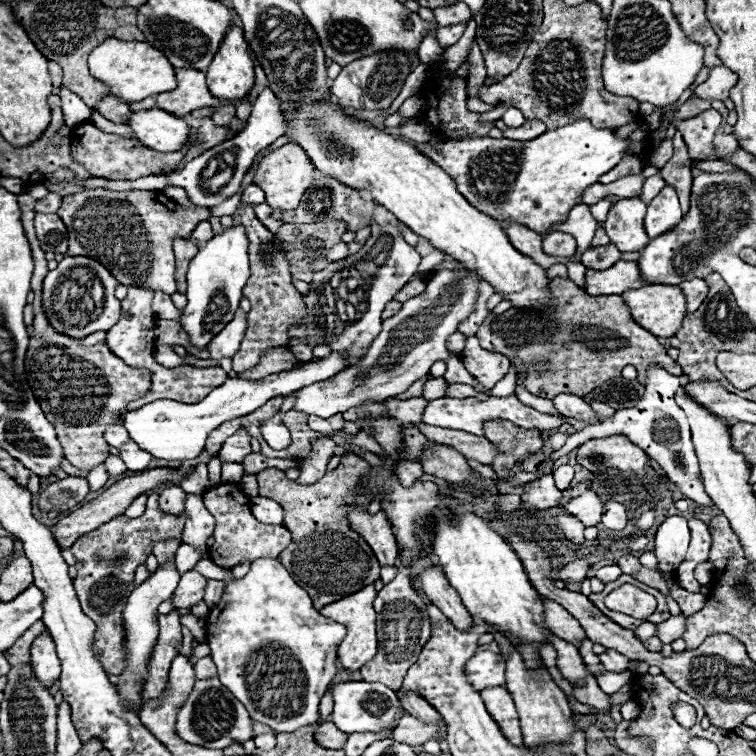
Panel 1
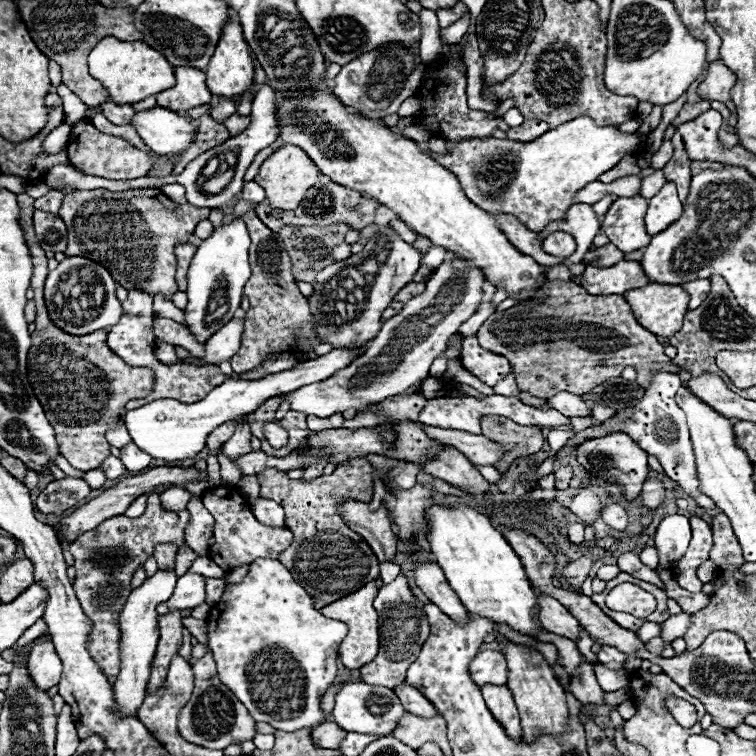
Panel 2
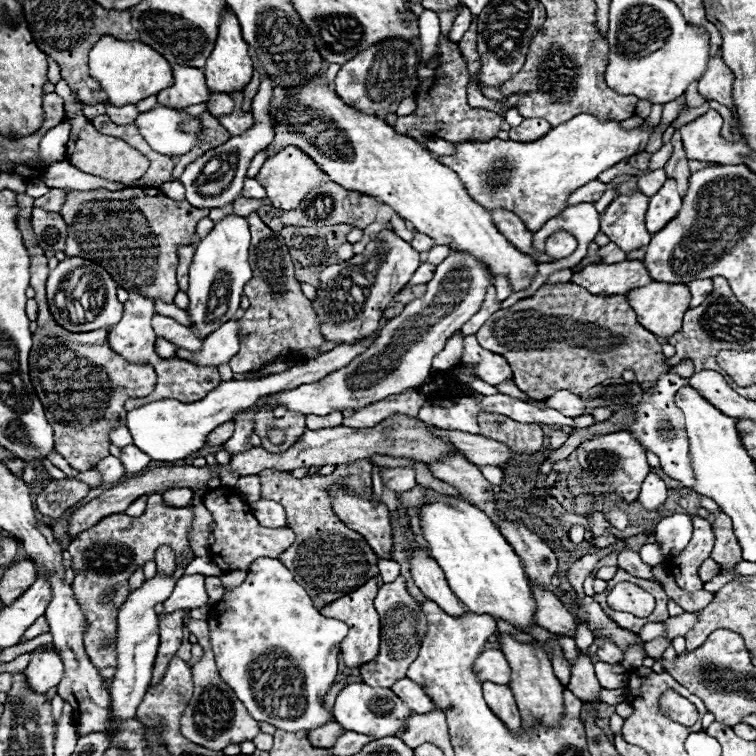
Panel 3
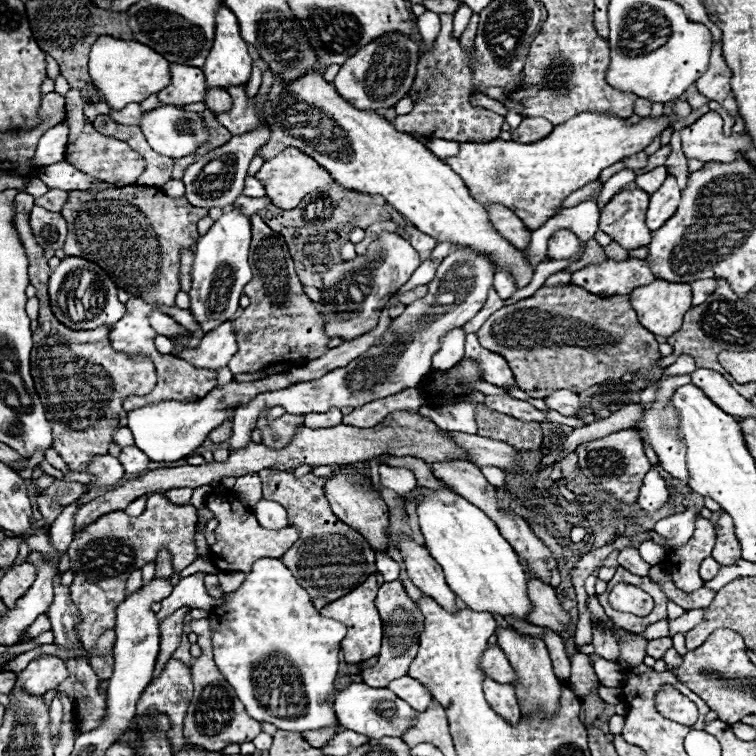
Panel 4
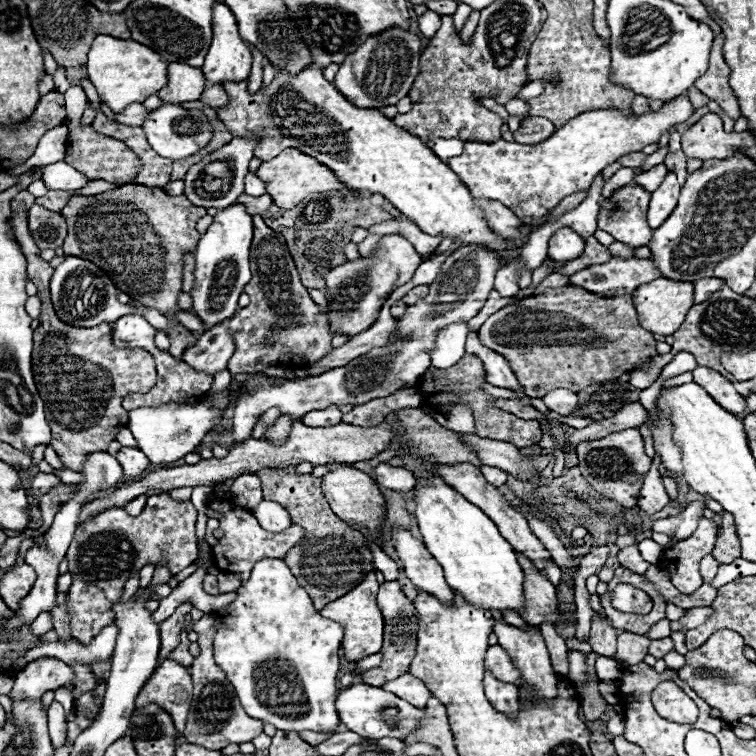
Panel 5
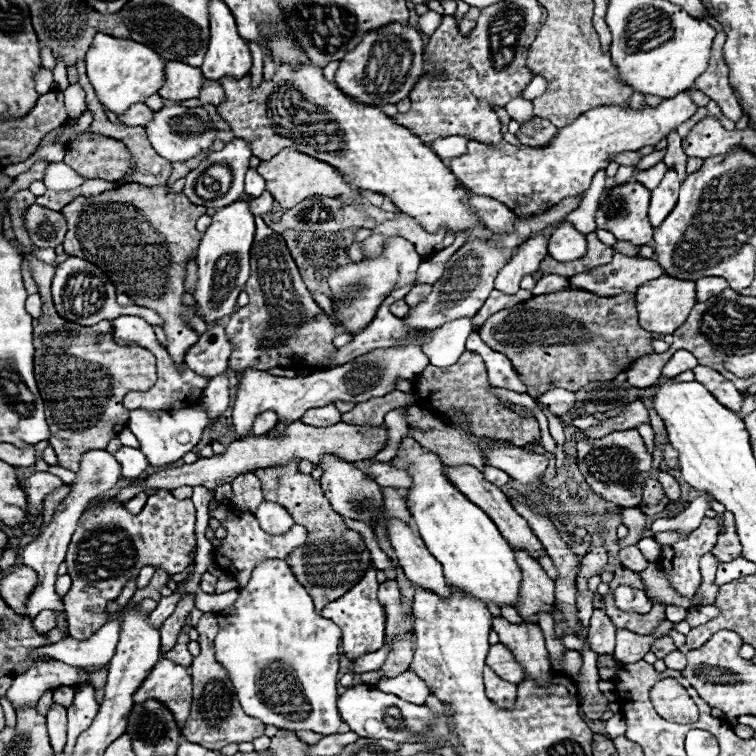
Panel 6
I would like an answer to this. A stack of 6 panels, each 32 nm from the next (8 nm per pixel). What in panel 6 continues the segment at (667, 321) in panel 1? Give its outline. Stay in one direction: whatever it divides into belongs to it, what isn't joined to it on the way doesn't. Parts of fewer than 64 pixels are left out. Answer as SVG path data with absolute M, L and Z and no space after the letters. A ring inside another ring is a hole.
M664 274L638 288L636 304L638 304L638 314L640 314L640 326L644 330L658 332L658 334L672 334L678 326L686 322L692 306L696 304L696 282L678 280Z

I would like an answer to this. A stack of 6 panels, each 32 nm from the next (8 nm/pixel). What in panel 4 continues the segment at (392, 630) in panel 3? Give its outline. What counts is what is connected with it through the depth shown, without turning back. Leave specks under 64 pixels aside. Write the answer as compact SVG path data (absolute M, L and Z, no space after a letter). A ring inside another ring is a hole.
M400 580L384 582L380 586L376 606L378 606L382 622L384 622L382 650L380 650L378 664L362 670L362 678L364 678L364 684L368 684L368 686L384 688L384 686L388 686L388 682L400 678L402 674L408 674L408 666L416 658L416 652L418 652L418 648L408 648L408 646L418 642L418 634L422 632L422 614L418 612L416 602L410 600L408 594L404 592L404 586Z

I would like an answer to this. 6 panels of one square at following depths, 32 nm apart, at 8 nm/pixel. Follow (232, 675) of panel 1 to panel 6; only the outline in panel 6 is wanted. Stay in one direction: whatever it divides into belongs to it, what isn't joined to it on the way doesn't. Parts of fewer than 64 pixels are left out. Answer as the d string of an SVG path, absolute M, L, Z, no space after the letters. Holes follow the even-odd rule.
M266 560L256 566L250 582L240 588L238 600L218 614L218 634L214 640L216 660L228 670L240 704L248 716L282 730L310 730L318 734L338 734L351 731L342 722L336 708L338 702L338 644L342 630L328 618L314 612L312 598L300 586L284 560Z

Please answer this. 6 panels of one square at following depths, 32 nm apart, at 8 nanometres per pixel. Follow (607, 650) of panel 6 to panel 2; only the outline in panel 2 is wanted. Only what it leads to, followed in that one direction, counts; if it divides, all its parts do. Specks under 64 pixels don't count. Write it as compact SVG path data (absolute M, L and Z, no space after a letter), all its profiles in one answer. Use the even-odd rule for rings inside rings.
M602 644L602 650L596 656L608 668L622 668L624 660L626 660L626 654L622 654L620 650L616 650L614 646L604 646L604 644Z

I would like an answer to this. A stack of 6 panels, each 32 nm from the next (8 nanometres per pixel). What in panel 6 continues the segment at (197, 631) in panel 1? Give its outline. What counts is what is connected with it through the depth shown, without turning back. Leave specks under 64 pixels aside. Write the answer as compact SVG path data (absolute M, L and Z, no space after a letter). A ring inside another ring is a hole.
M204 612L200 618L196 630L200 632L198 644L202 652L194 658L190 672L194 682L194 700L190 708L190 716L184 724L184 738L190 742L196 742L208 750L220 750L226 744L240 744L240 742L252 742L252 738L258 738L264 734L264 724L248 714L238 704L234 686L228 678L228 672L220 662L214 658L214 636L216 636L216 614Z

